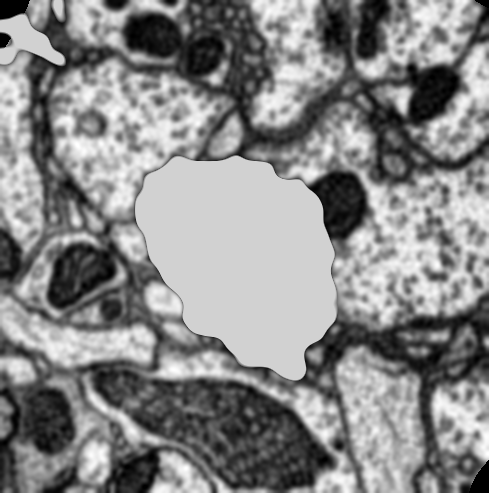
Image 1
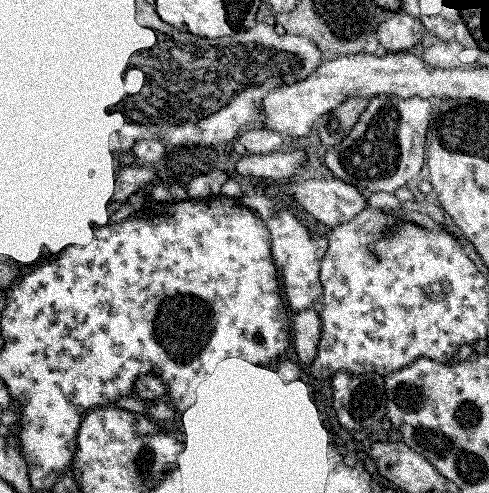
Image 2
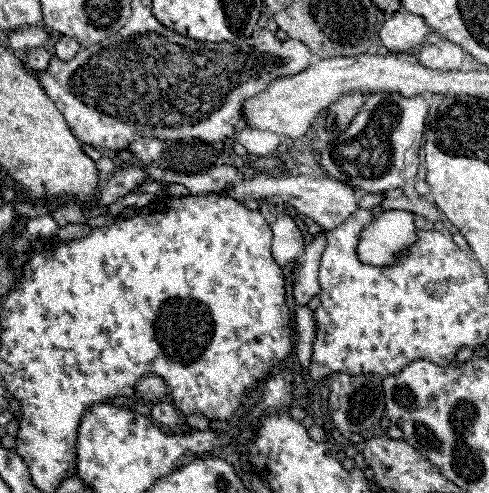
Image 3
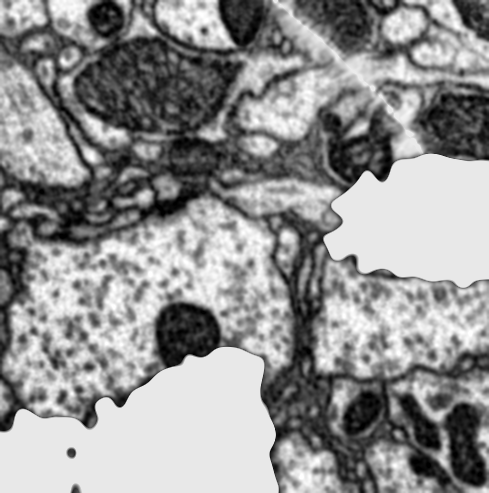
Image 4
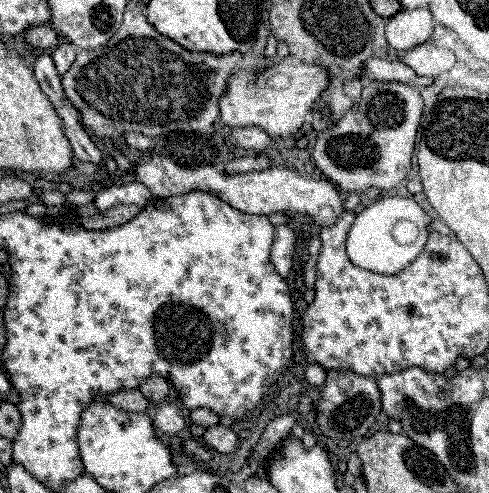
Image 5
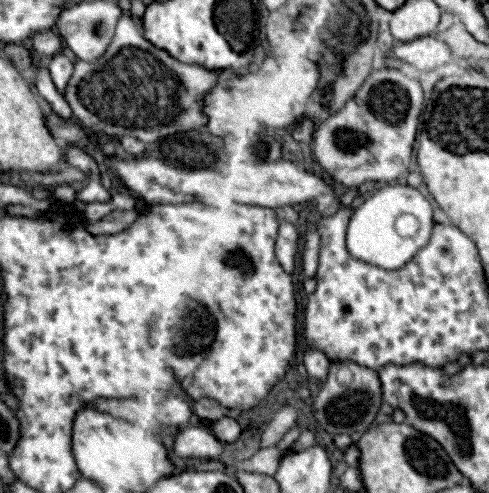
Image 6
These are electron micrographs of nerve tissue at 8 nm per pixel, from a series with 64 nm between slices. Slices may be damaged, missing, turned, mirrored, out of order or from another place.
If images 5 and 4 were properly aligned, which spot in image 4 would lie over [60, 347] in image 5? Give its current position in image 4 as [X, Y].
[64, 352]

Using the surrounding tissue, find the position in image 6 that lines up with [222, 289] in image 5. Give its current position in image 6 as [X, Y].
[225, 281]

